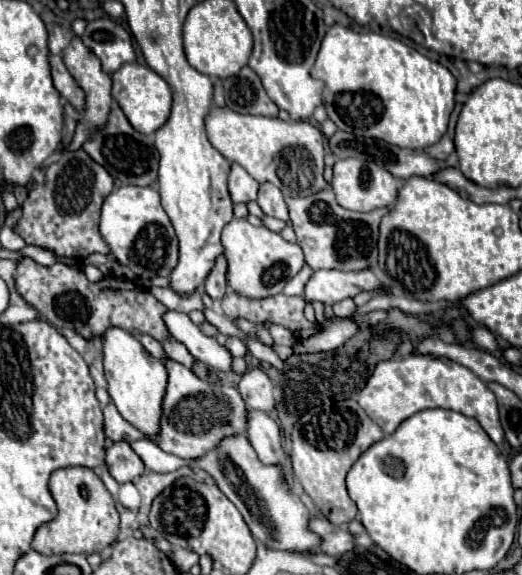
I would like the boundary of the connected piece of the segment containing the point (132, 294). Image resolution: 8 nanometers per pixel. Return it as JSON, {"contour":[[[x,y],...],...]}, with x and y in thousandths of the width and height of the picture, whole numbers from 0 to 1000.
{"contour":[[[44,449],[33,459],[33,508],[67,532],[82,553],[102,563],[105,570],[140,570],[159,588],[193,588],[193,581],[209,567],[228,567],[251,581],[285,581],[297,591],[312,591],[324,584],[316,563],[312,563],[312,543],[320,536],[285,508],[262,497],[251,487],[205,480],[193,490],[178,494],[163,483],[159,470],[128,463],[121,456],[105,456],[102,463],[82,463],[67,456],[63,449]]]}

